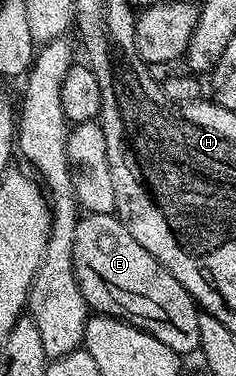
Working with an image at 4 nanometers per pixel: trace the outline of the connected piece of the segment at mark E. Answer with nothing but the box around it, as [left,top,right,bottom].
[74,213,200,355]

